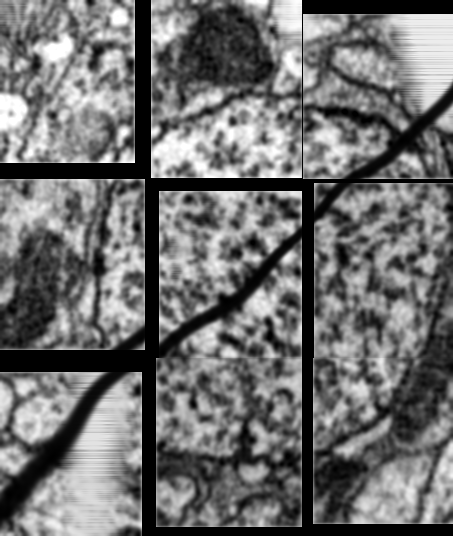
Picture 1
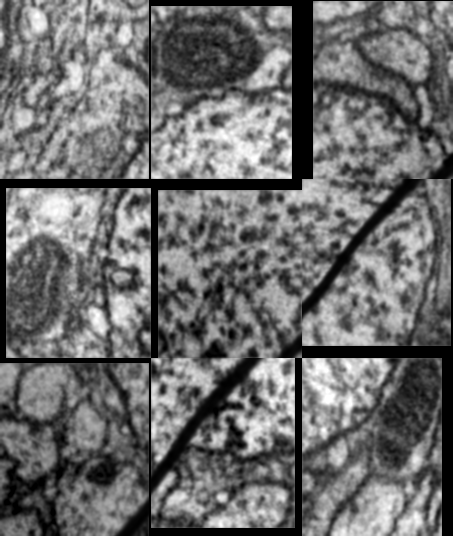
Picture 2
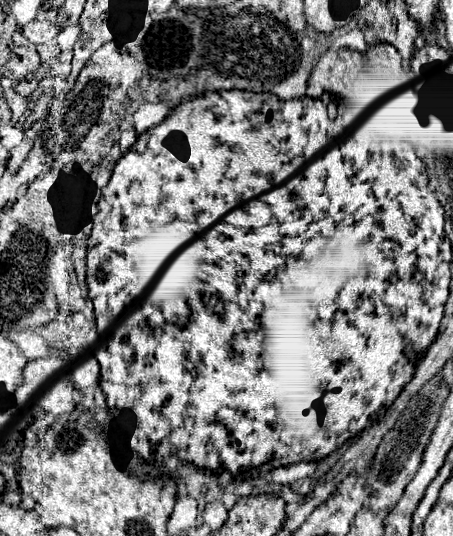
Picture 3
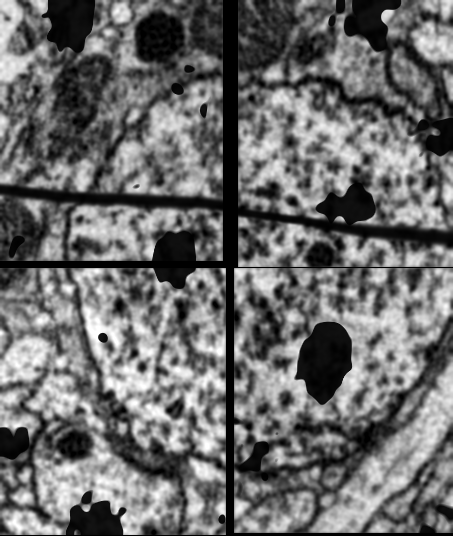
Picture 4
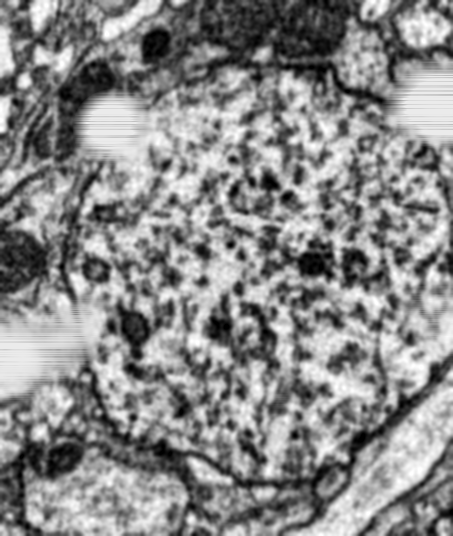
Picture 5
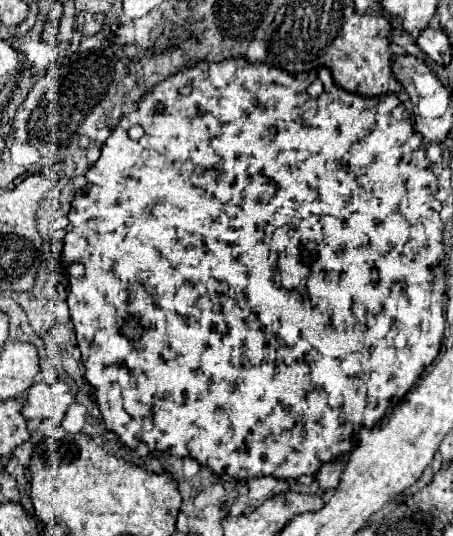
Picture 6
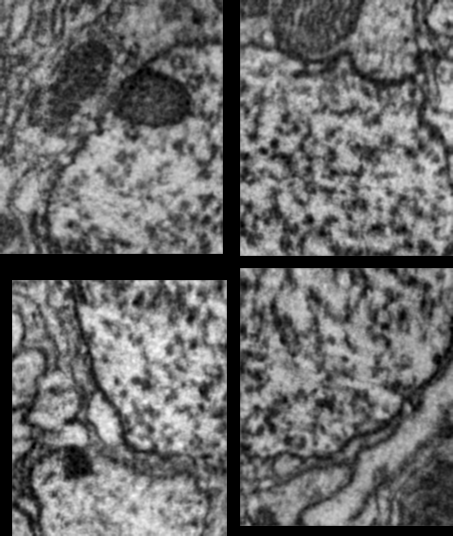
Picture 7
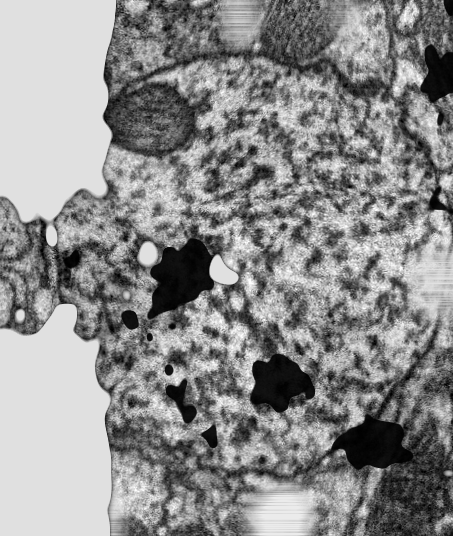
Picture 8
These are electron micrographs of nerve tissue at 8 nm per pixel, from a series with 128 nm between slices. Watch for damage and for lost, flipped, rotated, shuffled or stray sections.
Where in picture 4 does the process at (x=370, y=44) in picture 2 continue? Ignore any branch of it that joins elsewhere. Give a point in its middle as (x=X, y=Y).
(x=409, y=75)

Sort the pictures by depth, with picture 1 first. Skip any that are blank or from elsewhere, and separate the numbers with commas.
1, 2, 3, 4, 5, 6, 7, 8

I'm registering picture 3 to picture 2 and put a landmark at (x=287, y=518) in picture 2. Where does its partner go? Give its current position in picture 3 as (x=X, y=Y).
(x=277, y=533)

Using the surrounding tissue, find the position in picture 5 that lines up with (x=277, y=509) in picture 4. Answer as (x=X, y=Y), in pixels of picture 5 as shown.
(x=271, y=523)

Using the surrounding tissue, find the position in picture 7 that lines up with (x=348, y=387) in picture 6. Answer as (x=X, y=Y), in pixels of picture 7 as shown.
(x=366, y=377)

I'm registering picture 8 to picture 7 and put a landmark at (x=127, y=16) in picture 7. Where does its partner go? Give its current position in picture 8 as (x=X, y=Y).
(x=131, y=40)

